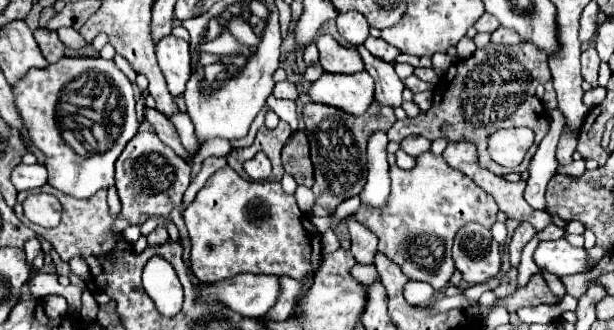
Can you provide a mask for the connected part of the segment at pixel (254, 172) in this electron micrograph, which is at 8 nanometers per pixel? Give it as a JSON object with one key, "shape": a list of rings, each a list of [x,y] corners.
{"shape":[[[257,152],[255,158],[251,158],[243,164],[243,168],[255,180],[267,180],[271,176],[271,162],[263,152]]]}

